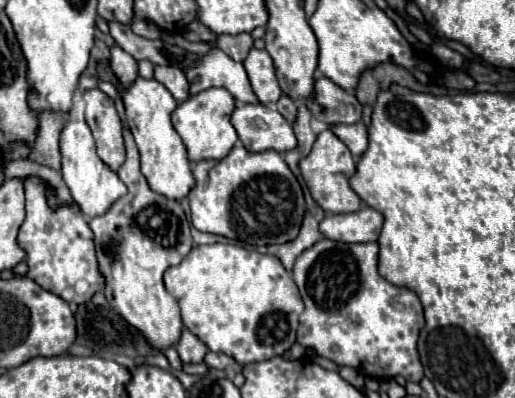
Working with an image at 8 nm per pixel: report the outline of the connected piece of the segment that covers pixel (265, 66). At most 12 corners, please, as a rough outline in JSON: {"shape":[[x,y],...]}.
{"shape":[[251,49],[243,65],[253,93],[263,105],[277,103],[273,59]]}

